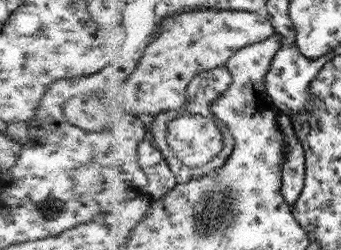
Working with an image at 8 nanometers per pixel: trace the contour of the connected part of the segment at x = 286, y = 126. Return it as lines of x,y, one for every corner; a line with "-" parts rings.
280,116
281,128
286,137
290,138
290,148
287,149
287,159
284,166
285,186
283,193
290,205
296,206
305,189
307,177
307,154
303,143
296,135
293,117

